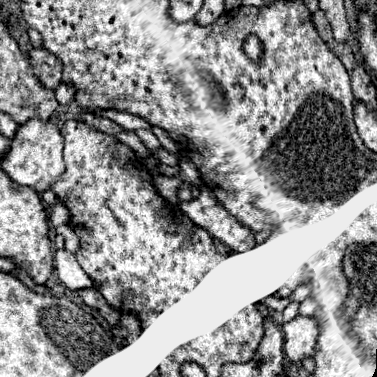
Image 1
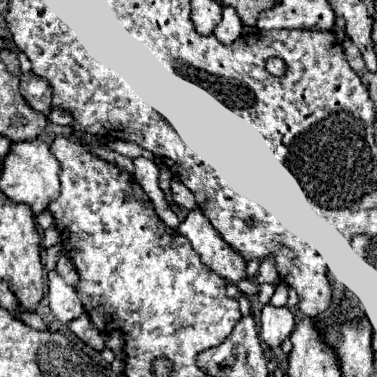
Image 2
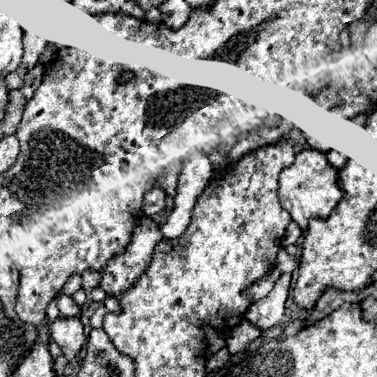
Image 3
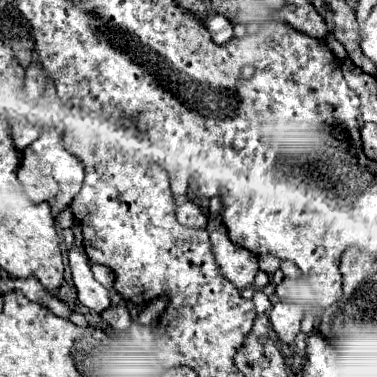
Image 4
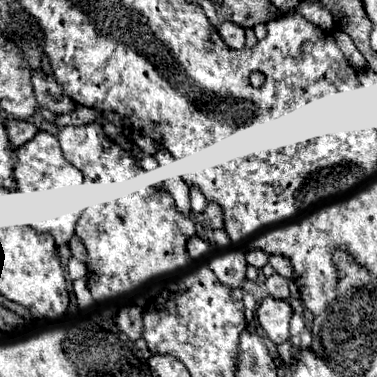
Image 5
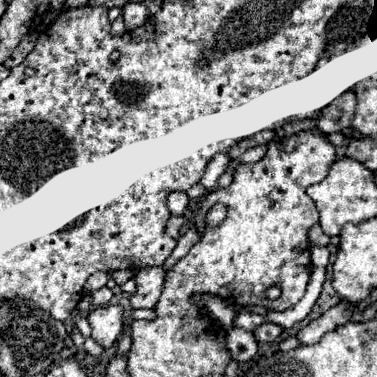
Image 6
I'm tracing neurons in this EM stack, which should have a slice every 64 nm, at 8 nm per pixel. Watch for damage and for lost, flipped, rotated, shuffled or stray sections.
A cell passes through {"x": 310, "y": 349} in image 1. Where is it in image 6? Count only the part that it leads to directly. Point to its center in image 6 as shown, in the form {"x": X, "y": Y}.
{"x": 105, "y": 324}

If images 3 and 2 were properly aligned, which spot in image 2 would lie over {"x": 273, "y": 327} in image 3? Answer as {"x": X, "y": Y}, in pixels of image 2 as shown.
{"x": 61, "y": 323}

